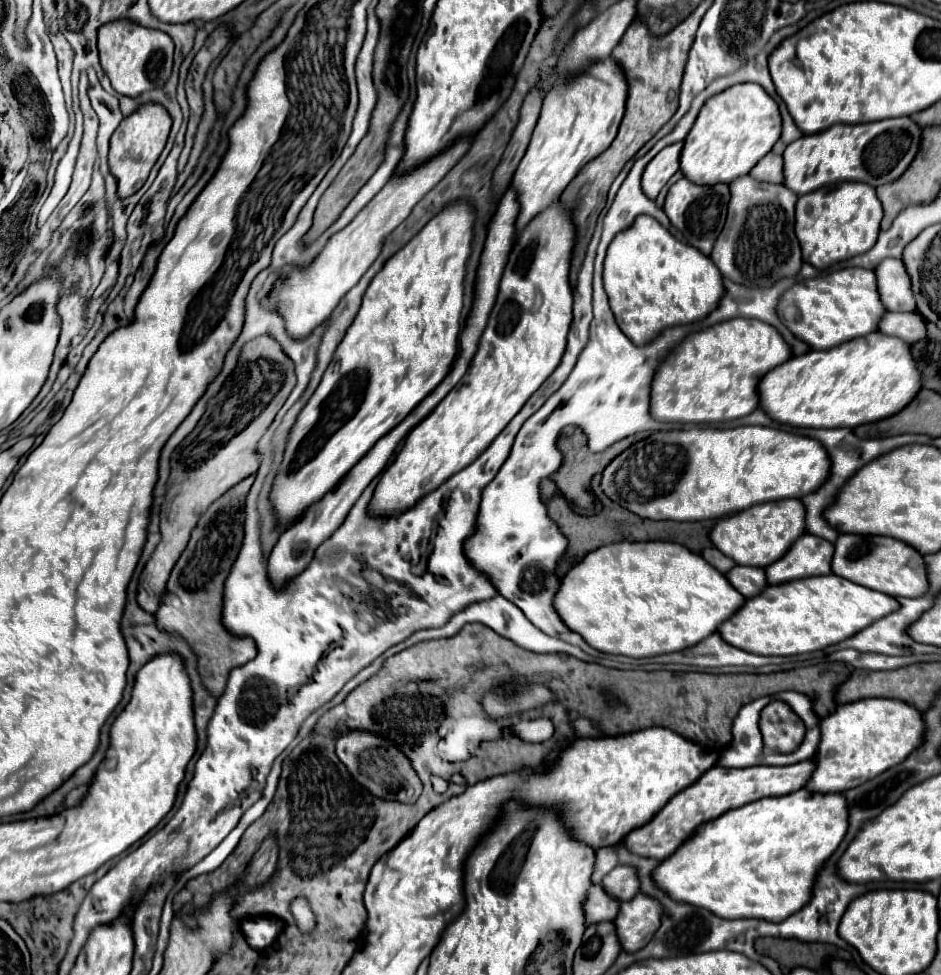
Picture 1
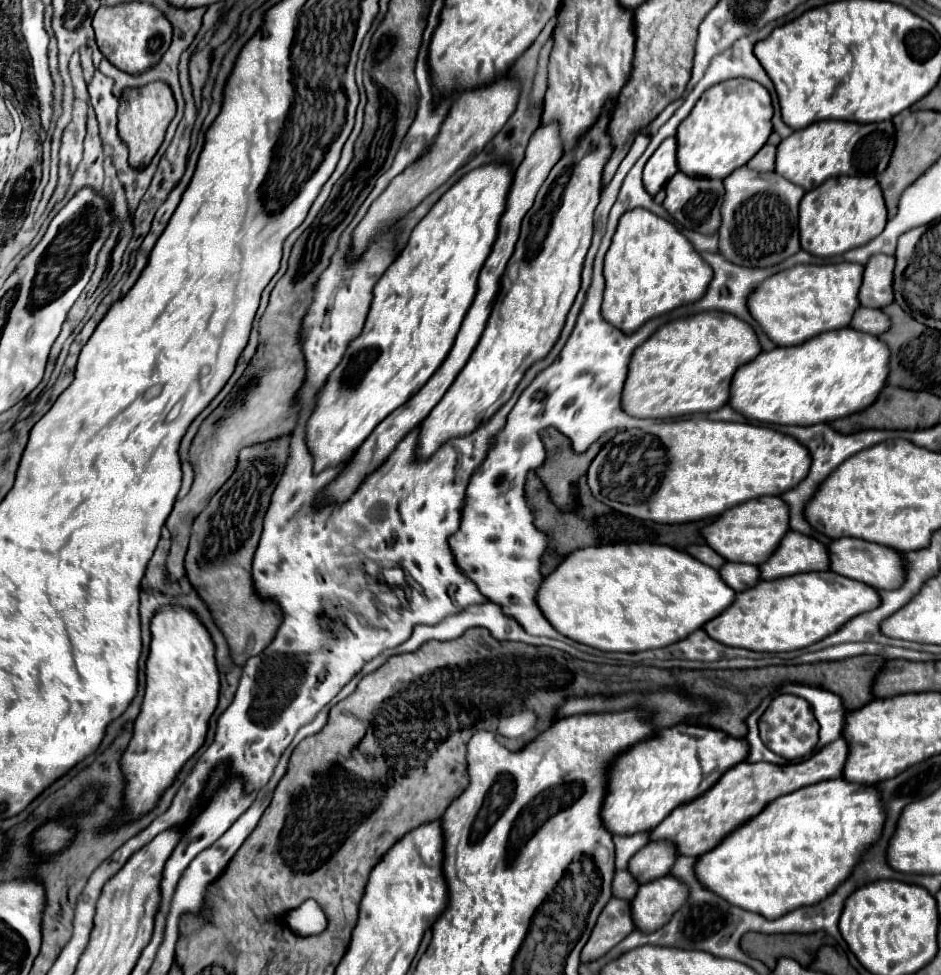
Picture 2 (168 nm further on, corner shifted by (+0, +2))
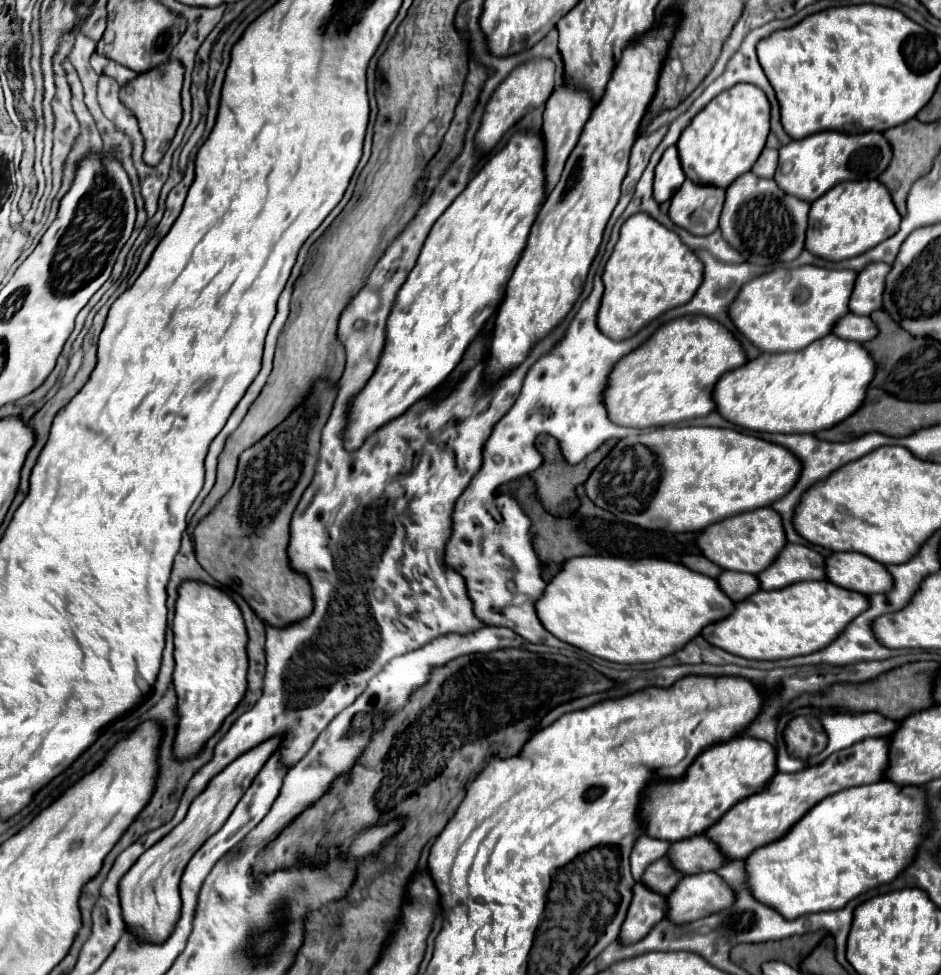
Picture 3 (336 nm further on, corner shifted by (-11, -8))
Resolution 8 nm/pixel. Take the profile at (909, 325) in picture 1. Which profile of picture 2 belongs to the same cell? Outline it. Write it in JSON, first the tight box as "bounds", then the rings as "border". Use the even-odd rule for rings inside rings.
{"bounds":[849,307,889,335],"border":[[[859,307],[857,315],[853,315],[853,323],[849,323],[857,331],[865,331],[871,335],[881,335],[885,329],[889,329],[889,317],[881,313],[879,309]]]}

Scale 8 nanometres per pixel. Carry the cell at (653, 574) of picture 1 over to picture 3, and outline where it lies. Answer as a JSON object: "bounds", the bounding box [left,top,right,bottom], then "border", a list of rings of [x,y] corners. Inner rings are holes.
{"bounds":[536,557,734,663],"border":[[[574,557],[570,561],[564,563],[562,571],[548,583],[546,591],[544,591],[544,597],[540,597],[540,601],[536,603],[536,611],[538,611],[538,617],[542,621],[542,625],[554,635],[558,637],[560,641],[566,641],[578,649],[584,649],[586,653],[590,655],[596,655],[600,659],[606,659],[606,661],[614,661],[614,663],[654,663],[654,661],[660,661],[662,657],[668,657],[676,651],[680,651],[686,643],[690,643],[696,635],[700,635],[700,631],[710,625],[710,623],[716,623],[716,621],[722,621],[724,617],[728,617],[732,611],[734,611],[734,601],[720,589],[718,581],[708,577],[708,575],[702,575],[702,573],[696,573],[680,563],[672,563],[672,561],[664,561],[664,559],[642,559],[642,561],[628,561],[628,559],[622,559],[622,557]]]}

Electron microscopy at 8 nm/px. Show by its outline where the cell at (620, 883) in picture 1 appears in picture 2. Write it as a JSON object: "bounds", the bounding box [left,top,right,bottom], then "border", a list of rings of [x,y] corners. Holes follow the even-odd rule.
{"bounds":[629,841,677,883],"border":[[[649,841],[637,855],[629,861],[629,871],[637,877],[637,881],[649,883],[667,875],[677,859],[677,849],[671,841]]]}

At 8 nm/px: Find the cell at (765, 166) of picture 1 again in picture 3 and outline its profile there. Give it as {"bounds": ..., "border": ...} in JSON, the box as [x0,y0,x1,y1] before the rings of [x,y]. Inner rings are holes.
{"bounds":[752,147,778,179],"border":[[[766,147],[766,149],[762,151],[762,155],[758,157],[756,165],[752,167],[752,173],[756,173],[758,177],[768,177],[768,179],[772,179],[774,173],[776,173],[776,169],[778,169],[778,151]]]}

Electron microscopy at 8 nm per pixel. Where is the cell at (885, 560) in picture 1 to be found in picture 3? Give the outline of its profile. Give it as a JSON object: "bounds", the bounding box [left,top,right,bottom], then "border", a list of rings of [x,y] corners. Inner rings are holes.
{"bounds":[826,553,892,595],"border":[[[832,553],[826,559],[828,581],[864,595],[888,593],[892,575],[888,569],[862,553]]]}

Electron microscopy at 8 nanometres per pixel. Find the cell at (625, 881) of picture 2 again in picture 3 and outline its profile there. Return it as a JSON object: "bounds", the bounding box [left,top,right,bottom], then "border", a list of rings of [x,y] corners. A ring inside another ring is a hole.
{"bounds":[640,857,682,895],"border":[[[662,857],[662,859],[658,859],[656,863],[652,863],[652,865],[644,871],[640,883],[644,883],[644,885],[646,885],[650,891],[654,891],[654,893],[668,895],[668,893],[678,885],[680,879],[682,879],[682,875],[676,873],[676,869],[670,867],[670,863],[668,863],[666,857]]]}

